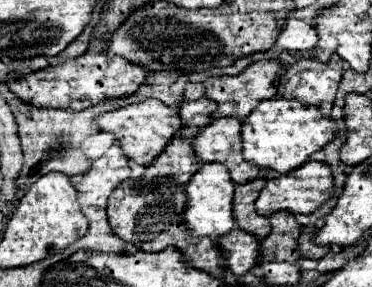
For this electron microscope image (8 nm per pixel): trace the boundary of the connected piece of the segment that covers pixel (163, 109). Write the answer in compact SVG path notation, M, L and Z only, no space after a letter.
M145 100L139 104L129 104L129 106L123 106L119 110L101 114L97 118L97 124L101 126L101 130L115 134L123 152L141 166L153 164L155 158L163 152L163 146L167 146L167 142L183 126L181 118L179 118L179 110L165 106L159 100Z

